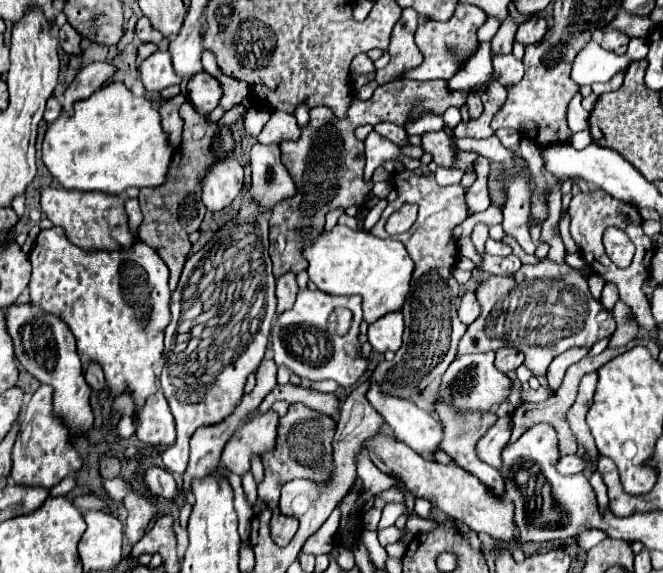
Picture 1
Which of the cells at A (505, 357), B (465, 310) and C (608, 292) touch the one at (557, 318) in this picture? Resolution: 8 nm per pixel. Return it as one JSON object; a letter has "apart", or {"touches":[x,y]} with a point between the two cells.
{"A":{"touches":[514,348]},"B":{"touches":[479,308]},"C":{"touches":[604,306]}}

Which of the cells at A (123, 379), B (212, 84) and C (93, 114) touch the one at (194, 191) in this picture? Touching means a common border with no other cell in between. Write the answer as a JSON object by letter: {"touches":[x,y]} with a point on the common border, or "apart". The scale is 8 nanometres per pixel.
{"A":{"touches":[160,258]},"B":{"touches":[195,108]},"C":{"touches":[165,176]}}

